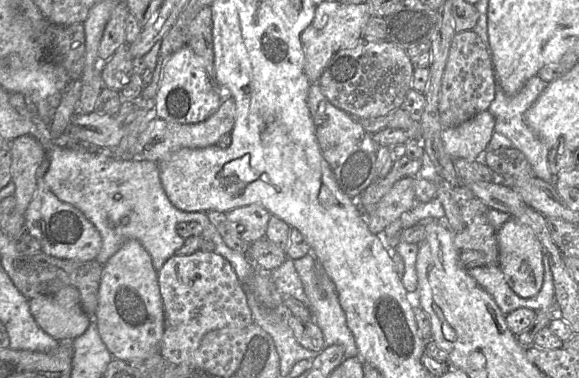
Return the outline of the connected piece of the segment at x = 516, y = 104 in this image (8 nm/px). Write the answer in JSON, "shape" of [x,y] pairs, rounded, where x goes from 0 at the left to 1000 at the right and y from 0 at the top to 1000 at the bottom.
{"shape":[[[926,198],[914,206],[891,249],[877,251],[862,220],[857,220],[855,259],[843,286],[843,294],[855,312],[853,347],[874,360],[884,376],[886,389],[898,397],[908,413],[926,468],[945,484],[957,487],[960,466],[950,455],[946,439],[948,392],[905,317],[908,294],[922,275],[945,228],[946,220]]]}

